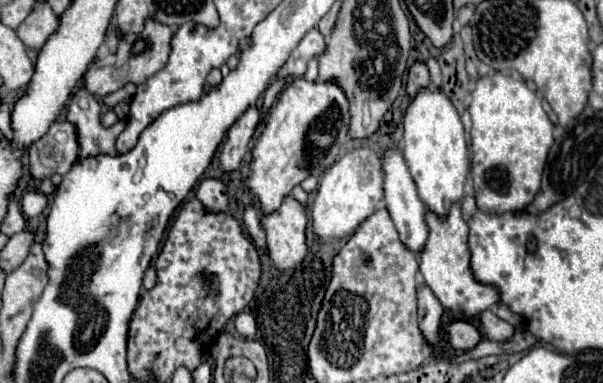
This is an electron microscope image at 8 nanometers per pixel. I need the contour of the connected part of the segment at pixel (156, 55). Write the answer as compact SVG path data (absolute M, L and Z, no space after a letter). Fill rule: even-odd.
M154 19L146 21L146 27L142 33L128 33L124 35L124 41L120 41L118 45L118 53L110 55L110 57L102 57L100 61L94 61L84 77L84 85L86 89L94 95L110 95L114 91L118 91L120 87L124 87L126 83L134 83L140 85L144 83L148 77L152 77L154 73L158 73L170 57L170 41L172 41L174 31L168 25L160 25Z

